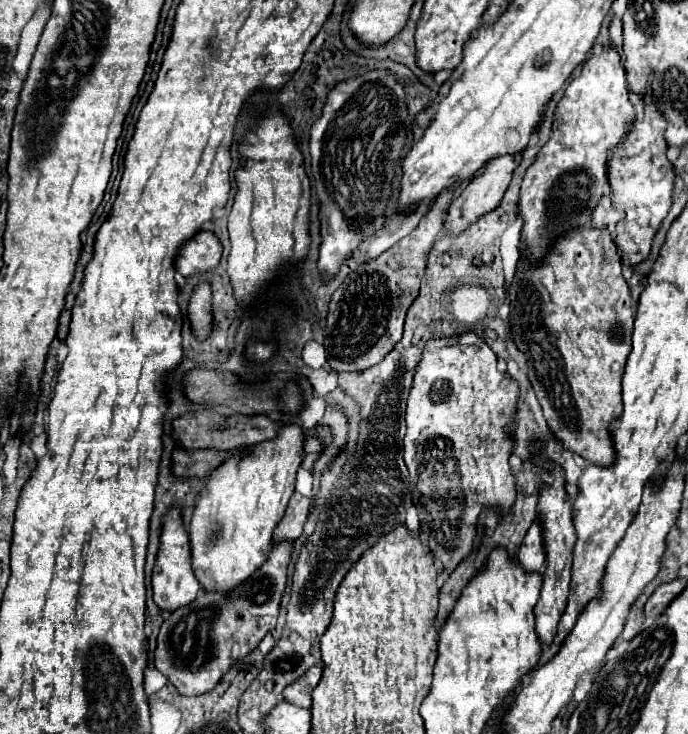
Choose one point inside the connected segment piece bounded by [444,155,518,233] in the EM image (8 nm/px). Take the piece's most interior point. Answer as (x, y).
(483, 193)

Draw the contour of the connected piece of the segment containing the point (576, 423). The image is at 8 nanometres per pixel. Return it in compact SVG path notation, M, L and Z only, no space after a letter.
M588 229L568 235L552 259L540 267L540 271L528 271L524 259L520 259L522 271L514 275L510 285L510 325L518 349L528 359L528 377L536 391L536 397L544 409L544 417L554 437L564 449L580 455L584 461L614 467L616 449L610 433L610 425L622 415L620 381L630 353L630 335L634 313L630 309L630 289L622 277L622 261L608 229Z

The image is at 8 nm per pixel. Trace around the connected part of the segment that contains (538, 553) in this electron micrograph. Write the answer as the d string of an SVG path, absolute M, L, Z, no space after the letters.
M536 523L528 529L516 561L520 563L520 567L528 573L538 573L540 567L544 565L544 549L542 549L542 539L540 539L540 527L536 527Z

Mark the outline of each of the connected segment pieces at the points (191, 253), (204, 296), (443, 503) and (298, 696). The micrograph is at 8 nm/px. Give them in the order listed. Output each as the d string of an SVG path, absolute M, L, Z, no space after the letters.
M208 229L198 231L198 235L184 243L180 255L176 255L176 271L182 273L184 277L208 273L218 267L220 255L222 255L220 239Z
M200 283L194 289L194 295L188 305L188 315L190 315L196 337L200 337L200 339L206 337L210 331L210 323L212 323L212 301L210 301L210 285L208 283Z
M468 331L464 335L458 337L444 337L444 339L434 339L428 341L424 347L424 355L422 361L416 367L416 375L414 375L414 383L412 383L412 391L408 397L408 409L406 409L406 437L404 437L404 463L410 471L410 493L412 493L412 503L418 509L418 517L420 517L420 527L422 533L426 533L426 541L428 541L428 549L432 549L432 557L442 563L444 571L452 573L458 563L468 557L474 549L474 539L476 539L476 525L478 525L478 515L482 509L494 509L498 513L506 513L512 509L512 501L516 499L516 483L512 479L510 473L510 465L508 465L508 457L512 453L512 423L514 423L514 411L516 411L516 399L518 399L518 385L516 381L512 381L508 375L502 375L496 369L496 355L492 353L492 349L484 343L484 339L480 339L476 333Z
M314 665L312 669L308 669L296 683L292 683L290 687L284 689L284 699L288 699L288 703L298 705L298 707L312 707L312 691L316 689L320 677L322 677L322 669L324 665Z

